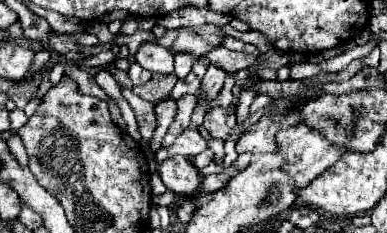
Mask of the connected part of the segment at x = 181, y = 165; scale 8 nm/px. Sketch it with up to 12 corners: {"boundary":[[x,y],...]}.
{"boundary":[[182,155],[158,165],[168,191],[186,197],[200,189],[198,169]]}

